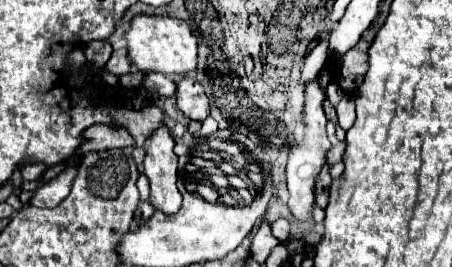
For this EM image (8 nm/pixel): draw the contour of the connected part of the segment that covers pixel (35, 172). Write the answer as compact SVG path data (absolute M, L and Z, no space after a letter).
M32 163L22 169L22 177L24 177L24 181L36 181L44 175L44 171L46 171L44 163Z

